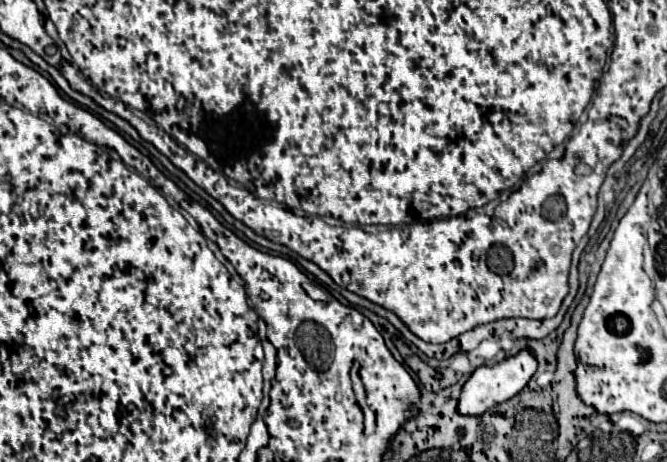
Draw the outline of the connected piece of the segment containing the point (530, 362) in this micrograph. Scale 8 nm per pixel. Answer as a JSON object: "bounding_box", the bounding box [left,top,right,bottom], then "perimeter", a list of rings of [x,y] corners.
{"bounding_box":[457,348,537,416],"perimeter":[[[529,348],[519,350],[515,356],[507,356],[505,360],[497,362],[495,366],[479,366],[471,374],[471,378],[467,380],[467,384],[459,396],[459,408],[457,408],[459,414],[481,416],[487,408],[501,404],[501,402],[507,402],[509,398],[513,398],[515,394],[519,394],[527,386],[527,382],[535,374],[535,370],[537,370],[537,358]]]}

